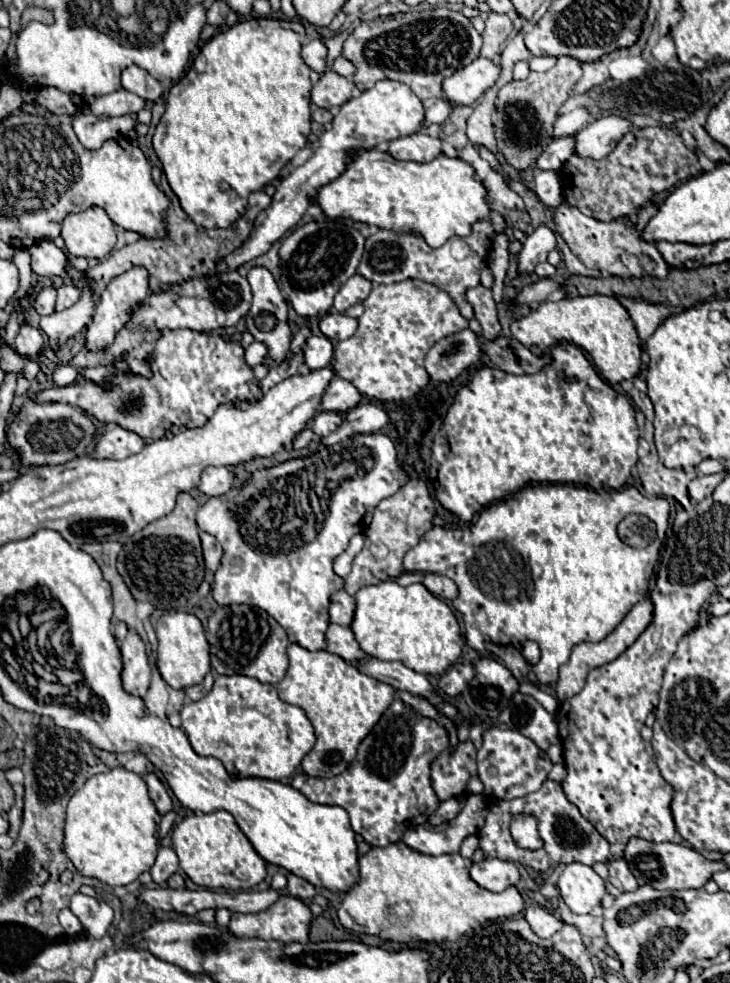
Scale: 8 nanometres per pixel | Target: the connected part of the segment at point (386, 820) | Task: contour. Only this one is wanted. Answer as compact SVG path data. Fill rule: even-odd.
M394 699L360 743L358 757L344 773L330 779L298 773L292 777L290 785L314 803L344 807L358 835L374 847L386 847L392 839L398 841L398 829L425 823L430 813L438 809L438 797L430 783L430 765L448 749L448 743L448 731L436 719L422 717L410 705ZM318 783L324 783L320 793Z

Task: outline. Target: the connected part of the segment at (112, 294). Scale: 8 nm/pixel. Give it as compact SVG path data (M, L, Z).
M134 267L134 269L126 271L124 275L118 275L116 279L112 279L112 283L106 287L106 291L102 293L102 297L100 297L100 301L96 305L92 323L88 325L86 347L102 351L108 345L112 345L118 331L126 327L126 323L130 321L130 315L138 309L138 305L146 297L148 297L148 271L144 271L144 267Z

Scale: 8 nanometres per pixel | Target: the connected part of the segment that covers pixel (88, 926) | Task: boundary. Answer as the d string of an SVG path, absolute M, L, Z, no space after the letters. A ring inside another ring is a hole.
M76 893L72 897L70 911L80 919L84 929L96 939L106 935L106 931L112 923L112 917L114 917L114 911L104 901L94 899L94 897L86 897L82 893Z

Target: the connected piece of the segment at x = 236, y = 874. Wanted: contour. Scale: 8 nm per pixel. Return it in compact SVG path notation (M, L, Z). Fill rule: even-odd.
M228 811L198 813L182 819L172 829L172 845L180 859L182 871L200 887L238 891L250 889L266 877L264 859L256 853Z

